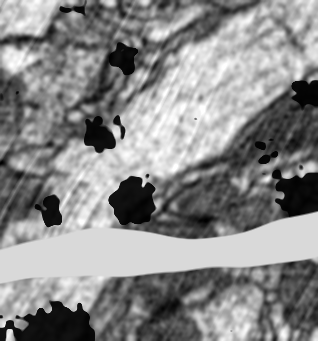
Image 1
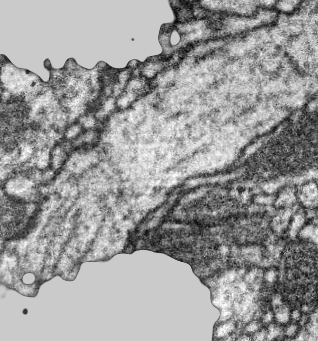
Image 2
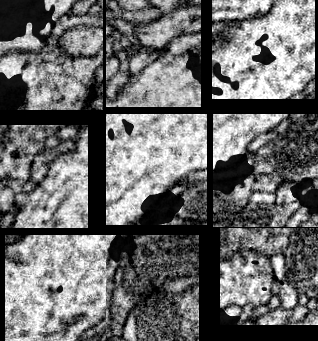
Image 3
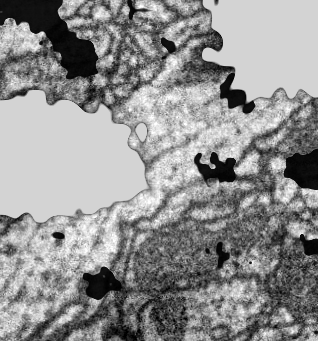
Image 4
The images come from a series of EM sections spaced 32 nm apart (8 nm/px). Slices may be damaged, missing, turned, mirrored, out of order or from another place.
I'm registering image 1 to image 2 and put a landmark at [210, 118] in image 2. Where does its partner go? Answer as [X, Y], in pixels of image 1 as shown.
[209, 99]

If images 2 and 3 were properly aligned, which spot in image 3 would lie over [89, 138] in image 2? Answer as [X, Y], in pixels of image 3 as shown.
[71, 149]

